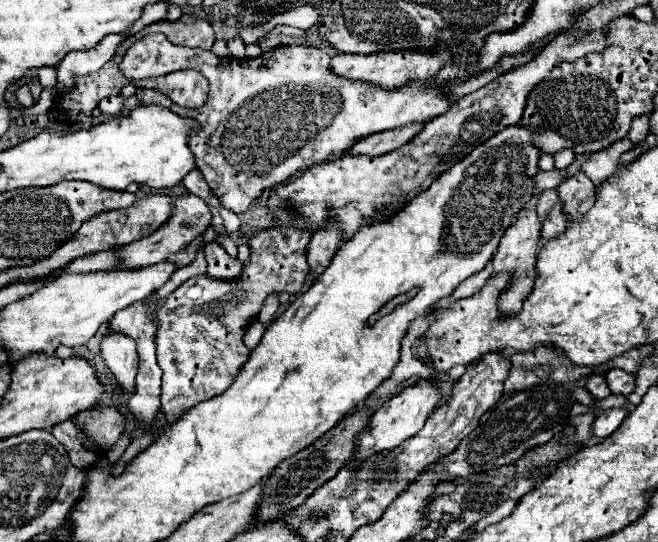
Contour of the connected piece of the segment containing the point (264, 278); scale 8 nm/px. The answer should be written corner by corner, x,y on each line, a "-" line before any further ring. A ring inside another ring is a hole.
293,207
285,213
289,223
283,229
277,225
251,233
251,255
237,279
191,277
157,307
155,345
163,369
160,402
167,425
173,425
185,409
223,393
233,383
241,365
249,359
243,335
251,321
257,321
265,299
283,291
297,295
303,289
309,275
307,245
311,233
307,227
291,223
297,217

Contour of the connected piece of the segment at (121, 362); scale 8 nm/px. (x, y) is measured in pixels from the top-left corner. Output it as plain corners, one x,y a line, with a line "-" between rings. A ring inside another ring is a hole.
105,335
101,343
101,355
105,365
113,371
119,381
123,393
131,395
135,391
135,375
137,375
137,349
131,339
123,335

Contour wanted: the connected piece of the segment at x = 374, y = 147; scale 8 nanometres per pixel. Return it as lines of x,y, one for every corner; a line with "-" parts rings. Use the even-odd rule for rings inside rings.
409,125
409,127
381,131
381,133
361,137
349,147
349,153
351,155
383,155
383,153
389,153
389,151
405,145
411,139
411,135
417,135
417,131
421,131
421,127
423,125

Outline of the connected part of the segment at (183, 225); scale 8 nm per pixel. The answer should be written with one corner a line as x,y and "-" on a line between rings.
185,193
181,197
175,199
175,209
173,209
173,215
151,235
139,239
139,241
133,241
131,245
127,247
121,247
121,259
125,259
125,263
121,265
121,269
125,267
143,267
143,265
153,265
153,263
159,263
161,259
167,259
169,255
185,249
193,239
201,237
205,233
205,229
211,225
211,209
209,205
193,195
193,193

